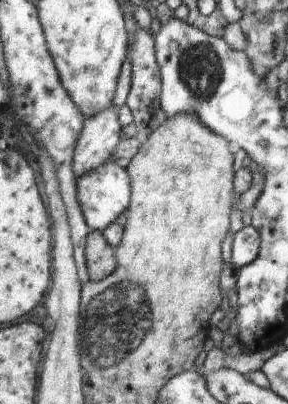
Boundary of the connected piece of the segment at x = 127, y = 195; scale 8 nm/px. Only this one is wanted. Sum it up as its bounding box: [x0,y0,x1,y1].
[76,160,131,231]

